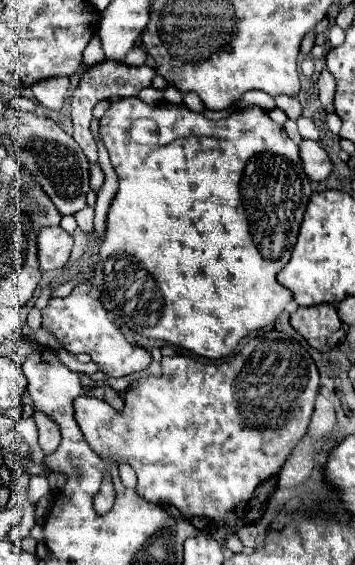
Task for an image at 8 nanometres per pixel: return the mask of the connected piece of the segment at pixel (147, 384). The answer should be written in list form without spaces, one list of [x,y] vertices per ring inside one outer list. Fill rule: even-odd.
[[[277,330],[265,332],[265,334],[257,336],[257,338],[251,338],[237,356],[233,356],[229,362],[221,362],[219,366],[217,364],[203,364],[203,362],[199,362],[199,360],[195,360],[191,356],[163,356],[161,366],[163,366],[163,376],[159,376],[159,378],[155,378],[155,376],[143,378],[133,390],[127,392],[127,396],[125,396],[125,410],[119,412],[119,414],[118,412],[115,414],[113,409],[102,400],[95,400],[95,398],[89,398],[89,396],[77,398],[77,402],[75,402],[75,418],[77,418],[77,424],[79,424],[81,432],[85,434],[89,446],[101,458],[113,458],[113,460],[117,460],[117,464],[123,464],[123,462],[129,460],[129,466],[135,470],[137,480],[139,480],[137,492],[145,500],[149,500],[153,504],[173,504],[183,514],[209,518],[213,522],[225,522],[227,526],[235,528],[235,526],[241,524],[243,510],[245,510],[247,502],[251,500],[255,488],[263,480],[275,476],[281,470],[281,466],[289,458],[291,450],[305,436],[307,426],[309,426],[309,420],[311,420],[311,414],[313,414],[317,390],[319,390],[319,372],[317,372],[317,366],[313,364],[311,356],[307,354],[307,350],[297,340],[293,340],[287,334],[277,332]]]

